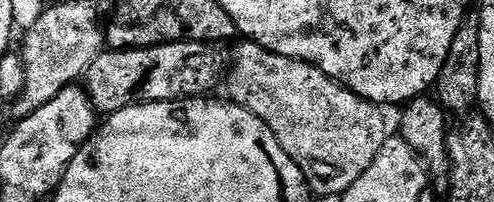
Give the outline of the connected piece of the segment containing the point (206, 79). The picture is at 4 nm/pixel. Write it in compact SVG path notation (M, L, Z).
M181 40L171 44L161 44L151 48L120 48L103 50L92 62L92 66L84 77L86 94L95 113L103 117L111 116L113 112L124 110L130 104L155 104L169 100L189 100L202 98L217 86L218 80L224 76L224 60L218 57L219 49L209 44Z

